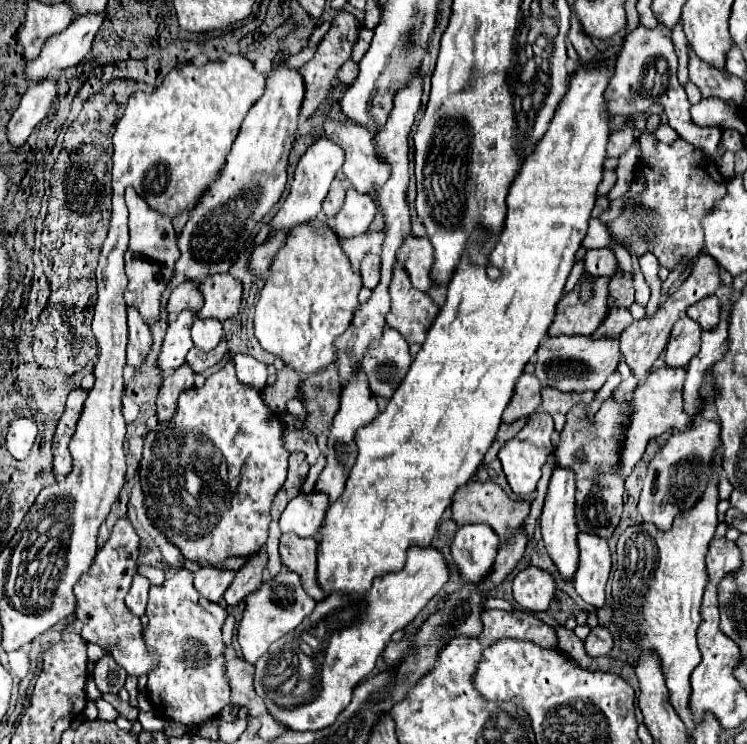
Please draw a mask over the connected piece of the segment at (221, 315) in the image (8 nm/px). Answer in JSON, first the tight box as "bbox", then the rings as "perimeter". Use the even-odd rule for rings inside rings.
{"bbox":[198,274,242,322],"perimeter":[[[214,274],[208,276],[202,284],[204,306],[198,312],[200,318],[214,318],[220,322],[232,320],[240,312],[242,304],[242,282],[230,274]]]}

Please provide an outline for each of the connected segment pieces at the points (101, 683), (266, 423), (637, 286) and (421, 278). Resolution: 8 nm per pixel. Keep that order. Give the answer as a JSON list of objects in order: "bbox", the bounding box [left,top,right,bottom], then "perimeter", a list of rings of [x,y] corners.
[{"bbox":[92,654,126,694],"perimeter":[[[106,654],[106,656],[102,656],[96,662],[92,678],[94,678],[96,688],[100,692],[114,692],[114,694],[118,694],[118,690],[126,682],[126,672],[114,662],[114,658],[110,654]]]},{"bbox":[140,362,290,568],"perimeter":[[[228,362],[226,368],[208,376],[208,380],[202,388],[192,388],[192,390],[182,392],[174,418],[170,422],[158,424],[154,430],[150,430],[146,434],[144,456],[140,460],[140,484],[142,484],[144,498],[146,498],[146,508],[150,512],[150,520],[154,520],[154,524],[164,532],[168,542],[172,542],[174,546],[180,548],[180,552],[186,560],[206,562],[208,566],[218,568],[220,562],[224,562],[226,558],[248,558],[250,554],[256,554],[258,550],[262,550],[262,546],[266,544],[266,538],[268,538],[270,504],[272,504],[272,498],[276,496],[276,492],[280,490],[280,486],[284,484],[286,472],[288,472],[288,456],[290,454],[282,446],[282,434],[284,434],[284,426],[282,426],[280,418],[274,412],[270,412],[270,408],[266,408],[266,404],[256,388],[246,386],[236,378],[234,362]]]},{"bbox":[631,255,650,307],"perimeter":[[[635,255],[631,256],[633,265],[633,288],[635,290],[635,302],[645,307],[650,299],[650,287],[645,282],[643,274],[639,266],[639,258]]]},{"bbox":[400,236,434,292],"perimeter":[[[414,236],[414,238],[406,240],[406,244],[400,248],[400,252],[406,252],[402,264],[410,274],[412,286],[422,292],[428,292],[434,286],[434,282],[430,280],[430,270],[434,264],[434,250],[432,250],[430,240]]]}]

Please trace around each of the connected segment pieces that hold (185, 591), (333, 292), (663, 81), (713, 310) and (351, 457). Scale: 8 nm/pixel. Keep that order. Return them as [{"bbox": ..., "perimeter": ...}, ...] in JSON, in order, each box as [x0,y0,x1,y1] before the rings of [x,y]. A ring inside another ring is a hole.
[{"bbox":[146,568,230,728],"perimeter":[[[180,568],[174,576],[166,578],[164,584],[150,588],[148,598],[148,626],[146,640],[154,652],[158,652],[160,662],[154,672],[148,674],[148,700],[152,708],[166,720],[174,720],[186,728],[198,728],[208,720],[216,718],[224,706],[230,704],[230,682],[226,678],[226,658],[224,658],[224,642],[222,642],[222,626],[226,622],[228,612],[218,604],[200,596],[192,584],[192,572]]]},{"bbox":[254,226,362,374],"perimeter":[[[294,226],[286,244],[276,252],[270,276],[260,292],[254,316],[254,334],[260,346],[276,354],[296,372],[316,374],[336,362],[334,340],[352,324],[362,288],[360,272],[356,272],[340,248],[336,234],[326,226],[310,228]]]},{"bbox":[606,24,722,156],"perimeter":[[[658,24],[656,28],[636,28],[632,30],[622,45],[616,59],[616,72],[608,82],[606,98],[610,100],[610,114],[618,116],[634,116],[640,112],[646,112],[654,102],[662,104],[666,108],[666,118],[670,126],[690,144],[700,148],[706,156],[714,156],[716,148],[720,144],[722,130],[720,128],[706,128],[696,126],[690,120],[690,102],[686,98],[684,88],[678,84],[676,78],[676,66],[678,58],[674,54],[674,44],[670,40],[672,30],[664,24]]]},{"bbox":[686,296,720,330],"perimeter":[[[708,296],[708,300],[700,300],[698,304],[692,304],[686,314],[696,320],[702,330],[712,330],[720,322],[720,302],[716,296]]]},{"bbox":[314,372,378,502],"perimeter":[[[358,372],[358,376],[354,376],[354,380],[348,380],[344,384],[344,390],[342,390],[342,398],[340,398],[340,410],[338,410],[338,416],[334,416],[334,424],[332,424],[332,430],[330,430],[330,436],[328,436],[328,452],[326,452],[326,468],[322,470],[322,474],[318,476],[316,480],[316,486],[314,486],[314,492],[320,492],[320,494],[326,494],[330,502],[334,502],[336,496],[342,494],[342,488],[348,480],[348,472],[352,470],[354,462],[356,462],[356,456],[358,456],[358,446],[356,446],[356,430],[360,426],[366,426],[368,422],[372,422],[378,414],[378,406],[376,406],[376,398],[374,394],[370,392],[370,386],[368,386],[368,380],[366,380],[366,374]]]}]

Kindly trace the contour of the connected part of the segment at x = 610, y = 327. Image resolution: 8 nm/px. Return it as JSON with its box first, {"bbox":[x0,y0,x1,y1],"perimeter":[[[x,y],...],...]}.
{"bbox":[592,308,632,338],"perimeter":[[[612,308],[610,314],[608,314],[608,318],[604,320],[604,324],[602,324],[600,328],[596,328],[592,336],[594,336],[594,338],[604,336],[604,334],[614,334],[614,336],[618,336],[628,324],[632,324],[632,316],[630,316],[628,308]]]}

